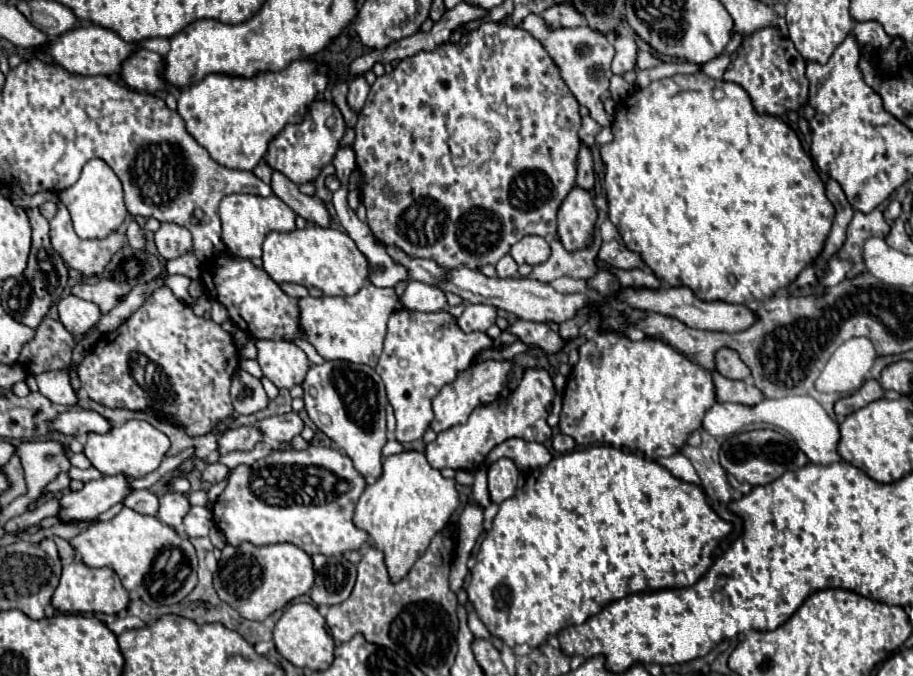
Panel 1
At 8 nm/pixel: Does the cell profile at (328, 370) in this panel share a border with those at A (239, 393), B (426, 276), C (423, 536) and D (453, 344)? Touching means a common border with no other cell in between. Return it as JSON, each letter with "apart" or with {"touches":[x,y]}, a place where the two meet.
{"A":"apart","B":"apart","C":{"touches":[380,470]},"D":{"touches":[383,383]}}

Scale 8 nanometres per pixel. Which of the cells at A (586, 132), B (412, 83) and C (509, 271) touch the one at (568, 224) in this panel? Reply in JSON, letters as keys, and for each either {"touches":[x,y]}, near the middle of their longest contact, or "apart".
{"A":"apart","B":{"touches":[559,207]},"C":"apart"}

